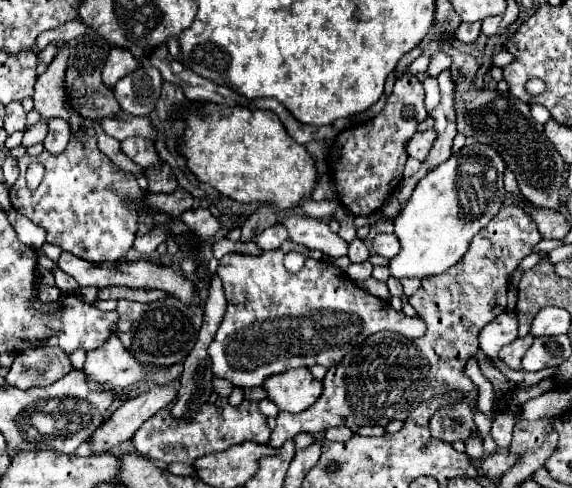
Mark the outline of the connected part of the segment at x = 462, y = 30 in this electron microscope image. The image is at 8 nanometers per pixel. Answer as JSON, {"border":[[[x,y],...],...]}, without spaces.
{"border":[[[460,23],[460,27],[456,29],[456,39],[464,41],[464,43],[474,43],[476,37],[480,33],[480,23]]]}

